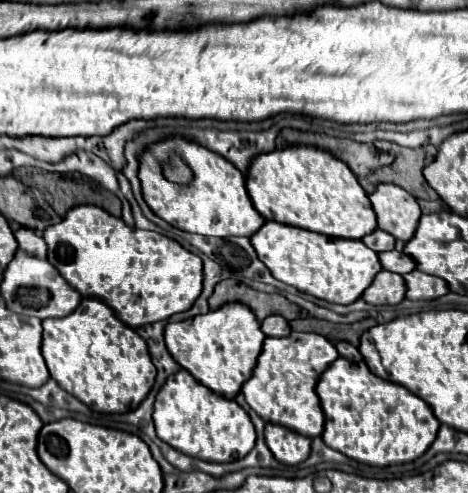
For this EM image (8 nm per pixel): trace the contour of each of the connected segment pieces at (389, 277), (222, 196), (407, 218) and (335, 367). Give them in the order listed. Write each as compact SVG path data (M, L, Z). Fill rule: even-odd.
M380 271L372 285L362 293L362 299L370 305L398 305L404 299L406 285L402 275L392 271Z
M170 137L170 141L154 143L138 155L138 179L142 183L142 197L148 203L148 207L166 223L180 227L188 233L198 235L214 235L214 237L252 237L262 225L264 219L254 211L254 205L248 197L244 175L222 155L202 147L200 143L194 143L184 137ZM170 155L180 155L194 171L194 181L190 185L174 185L164 179L160 161L170 159Z
M382 183L374 193L370 193L370 203L382 231L388 231L402 241L412 239L422 211L408 191L392 183Z
M338 357L320 377L316 393L326 415L324 443L358 463L388 467L414 461L430 447L440 427L440 421L420 397L374 375L364 361L352 363Z

